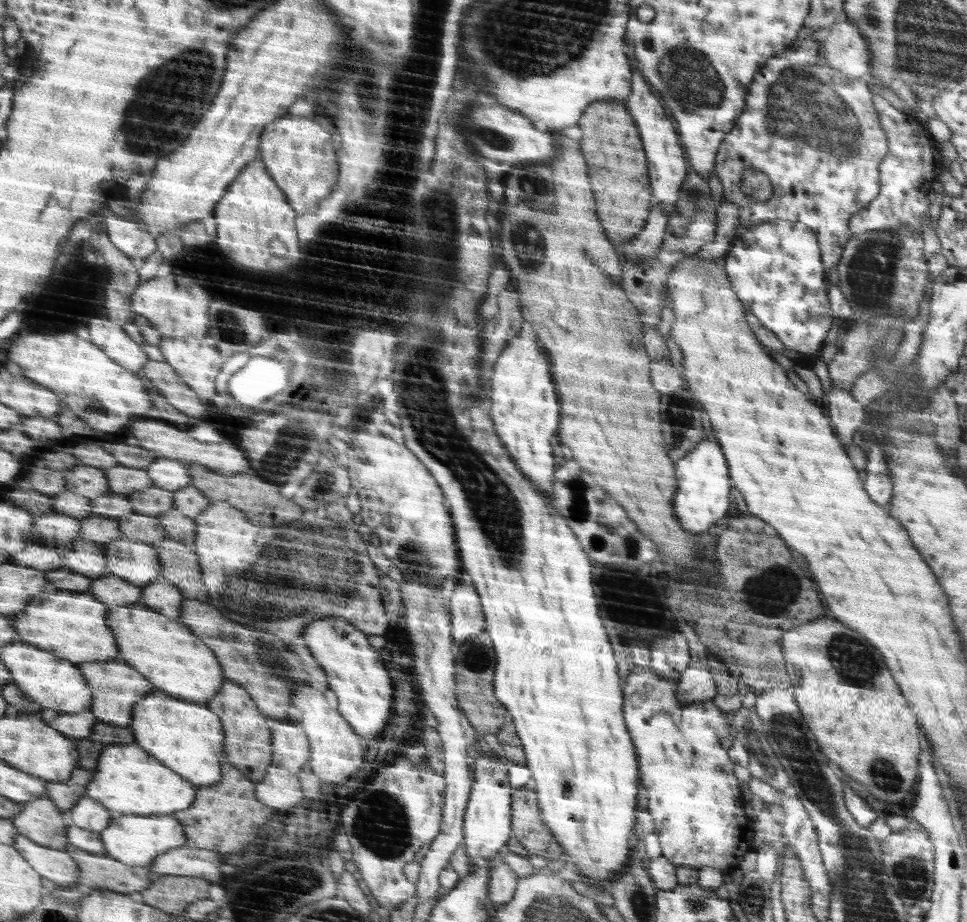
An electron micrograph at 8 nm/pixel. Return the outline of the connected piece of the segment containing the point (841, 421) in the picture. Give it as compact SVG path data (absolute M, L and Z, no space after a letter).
M820 359L809 364L815 373L820 375L821 386L825 391L823 404L832 411L832 424L836 432L840 433L840 441L844 444L853 444L852 436L858 427L867 421L866 405L854 399L850 391L836 387L829 375L829 367Z

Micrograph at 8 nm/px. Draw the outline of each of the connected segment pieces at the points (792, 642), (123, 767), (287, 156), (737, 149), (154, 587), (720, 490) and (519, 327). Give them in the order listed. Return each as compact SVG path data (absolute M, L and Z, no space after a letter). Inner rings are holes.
M814 620L812 624L788 632L788 640L784 640L784 657L788 674L796 680L796 700L800 700L800 708L804 708L804 716L808 716L808 724L812 724L812 732L816 732L816 740L820 740L820 748L828 752L828 758L838 764L842 772L854 780L858 778L858 782L882 802L904 800L916 782L916 766L922 752L920 732L906 698L894 684L880 654L876 666L876 648L842 622Z
M136 742L106 746L96 778L88 786L87 796L120 815L172 815L172 812L194 806L198 800L198 788Z
M288 114L277 119L264 131L264 144L260 144L258 157L300 216L316 212L336 184L338 160L330 144L330 134L312 118Z
M824 28L824 32L814 32L808 38L798 44L798 48L790 54L780 54L774 56L772 60L767 60L768 64L760 70L760 76L756 76L756 84L752 84L752 92L748 92L748 108L743 109L743 114L739 117L739 123L732 129L730 134L723 141L718 150L718 158L715 159L715 170L720 184L724 189L724 198L732 202L738 212L740 212L741 225L771 222L774 219L801 222L806 227L810 227L818 237L818 242L823 249L824 268L832 270L842 259L843 250L850 242L853 232L850 227L851 217L856 212L864 211L879 196L879 164L880 160L888 154L888 140L884 129L881 128L874 105L874 96L868 83L860 78L850 78L842 72L834 72L834 68L826 62L822 50L824 50L824 40L834 28Z
M162 578L144 585L144 588L144 597L140 603L159 610L172 619L178 620L183 614L183 604L186 597L183 590L174 581Z
M714 434L703 435L700 444L682 460L680 464L680 516L684 516L684 528L692 528L692 532L702 532L714 526L720 518L726 517L726 510L730 508L730 476L728 476L728 462L722 454L722 448Z
M510 280L510 284L506 284L506 290L502 290L498 296L498 313L488 322L488 328L484 328L484 380L490 380L492 366L510 339L521 332L524 335L534 334L531 325L522 317L516 282Z

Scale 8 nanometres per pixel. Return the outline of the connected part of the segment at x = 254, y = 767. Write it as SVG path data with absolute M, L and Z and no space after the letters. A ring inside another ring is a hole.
M228 680L220 694L214 696L208 703L212 711L222 717L225 730L227 730L226 754L245 777L258 782L267 775L272 760L272 735L277 719L260 712L258 705L252 700L247 689L232 680Z

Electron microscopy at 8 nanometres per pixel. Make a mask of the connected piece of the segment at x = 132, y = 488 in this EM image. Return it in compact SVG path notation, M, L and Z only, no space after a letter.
M116 466L104 470L110 479L110 490L116 494L132 495L132 492L144 491L154 486L154 479L148 470Z

